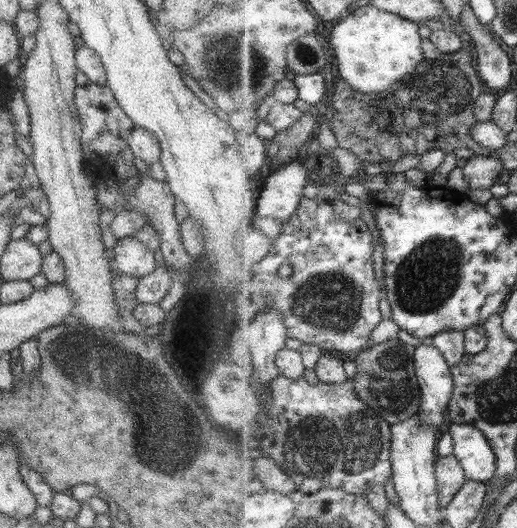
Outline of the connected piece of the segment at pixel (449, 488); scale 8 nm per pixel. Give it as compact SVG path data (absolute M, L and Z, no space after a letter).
M439 456L436 463L436 476L439 484L439 504L442 510L446 510L466 483L466 471L458 457Z

